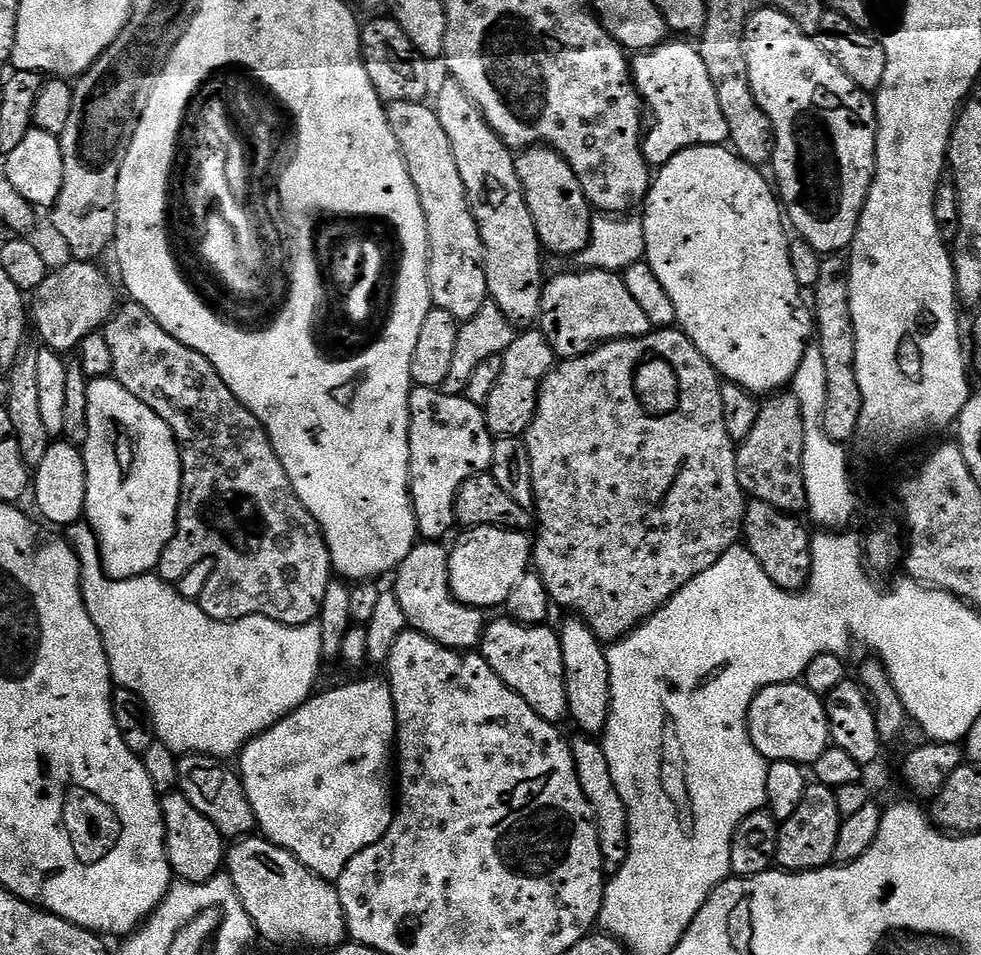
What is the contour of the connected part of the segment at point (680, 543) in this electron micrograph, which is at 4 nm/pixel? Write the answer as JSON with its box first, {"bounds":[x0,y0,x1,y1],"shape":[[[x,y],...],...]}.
{"bounds":[522,326,749,642],"shape":[[[676,326],[656,328],[651,332],[647,332],[645,336],[639,336],[638,338],[611,340],[608,344],[598,345],[593,352],[587,352],[584,356],[579,356],[573,360],[560,360],[542,382],[539,401],[536,403],[536,414],[530,422],[527,432],[522,437],[524,445],[530,450],[530,466],[534,470],[535,511],[538,513],[538,523],[534,528],[534,533],[536,532],[536,536],[534,535],[534,568],[535,571],[540,573],[542,582],[546,582],[546,590],[550,594],[553,605],[560,607],[561,604],[562,607],[569,608],[572,611],[569,613],[578,614],[579,619],[585,620],[588,623],[590,630],[601,642],[615,642],[628,635],[628,633],[633,632],[644,621],[650,619],[659,608],[663,608],[672,599],[674,594],[678,594],[678,590],[682,590],[682,586],[686,586],[694,578],[698,578],[698,574],[710,570],[710,566],[714,566],[714,562],[718,562],[718,558],[722,558],[722,554],[726,554],[726,550],[735,548],[741,543],[744,531],[744,515],[748,509],[749,501],[746,499],[746,494],[738,482],[738,466],[736,465],[737,445],[732,443],[730,434],[726,434],[726,418],[722,418],[721,383],[721,377],[712,369],[711,362],[700,353],[698,346],[694,346],[694,342],[690,337]]]}

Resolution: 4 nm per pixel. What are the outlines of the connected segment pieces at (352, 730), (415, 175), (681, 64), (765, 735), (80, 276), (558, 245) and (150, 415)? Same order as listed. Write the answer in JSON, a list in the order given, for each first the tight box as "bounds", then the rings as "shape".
[{"bounds":[238,679,396,882],"shape":[[[387,679],[356,680],[353,684],[344,684],[341,688],[332,688],[329,692],[313,695],[298,710],[294,710],[285,720],[280,720],[272,728],[255,736],[244,751],[239,753],[240,768],[238,775],[244,783],[244,793],[254,810],[256,828],[262,833],[263,839],[272,844],[282,846],[292,852],[316,876],[323,880],[335,882],[339,880],[342,870],[350,866],[350,858],[354,854],[362,854],[366,846],[374,846],[390,830],[390,822],[394,815],[394,745],[396,743],[396,703]]]},{"bounds":[387,102,490,322],"shape":[[[394,102],[388,104],[387,109],[390,130],[394,130],[394,138],[398,138],[398,146],[402,150],[402,158],[410,174],[410,182],[414,182],[414,190],[418,190],[422,214],[426,214],[428,281],[433,305],[454,314],[454,318],[461,322],[474,318],[474,314],[478,314],[478,310],[482,310],[482,306],[490,298],[486,286],[484,247],[478,234],[478,222],[474,222],[474,214],[468,205],[466,186],[462,186],[462,174],[458,174],[450,138],[446,138],[446,130],[442,130],[442,122],[438,122],[438,114],[431,103]]]},{"bounds":[631,38,728,166],"shape":[[[669,38],[648,52],[641,52],[631,61],[632,75],[640,95],[650,113],[650,123],[644,134],[644,156],[649,165],[659,166],[670,162],[674,154],[703,144],[723,145],[728,140],[726,114],[722,114],[722,102],[718,102],[718,90],[702,62],[702,54],[695,43],[684,38]]]},{"bounds":[748,682,830,766],"shape":[[[802,682],[761,688],[754,702],[748,707],[748,733],[753,746],[769,762],[781,760],[801,766],[812,766],[830,747],[823,699]]]},{"bounds":[30,259,118,354],"shape":[[[72,259],[68,265],[61,269],[51,269],[46,282],[38,286],[38,290],[30,296],[30,320],[34,325],[34,332],[40,335],[40,344],[49,348],[52,352],[61,354],[75,353],[79,349],[80,343],[87,336],[99,333],[104,325],[112,318],[112,313],[118,307],[116,292],[112,289],[112,284],[108,281],[106,273],[100,269],[99,263],[90,260]]]},{"bounds":[516,142,594,257],"shape":[[[538,142],[516,156],[516,169],[530,218],[534,218],[534,230],[540,239],[541,249],[545,253],[553,252],[556,256],[579,257],[592,241],[594,209],[582,190],[582,182],[578,182],[578,174],[570,170],[570,162],[566,162],[562,154],[548,145]]]},{"bounds":[82,378,182,580],"shape":[[[115,378],[93,380],[88,385],[88,437],[82,445],[82,451],[86,474],[88,475],[86,478],[86,506],[84,510],[87,523],[92,525],[100,543],[100,561],[104,566],[104,573],[111,580],[129,580],[135,576],[155,573],[160,567],[160,559],[166,550],[166,546],[176,533],[176,515],[180,509],[180,477],[182,475],[180,447],[176,444],[170,426],[166,426],[166,422],[162,418],[158,418],[158,414],[154,414],[154,410],[150,410],[150,406],[146,406],[141,400],[134,398],[134,394],[130,394],[130,390],[126,390]]]}]

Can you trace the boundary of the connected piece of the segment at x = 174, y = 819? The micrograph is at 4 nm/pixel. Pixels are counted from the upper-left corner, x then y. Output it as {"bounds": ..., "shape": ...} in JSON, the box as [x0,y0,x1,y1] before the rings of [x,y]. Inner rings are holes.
{"bounds":[160,790,226,884],"shape":[[[179,790],[167,793],[161,799],[160,809],[164,819],[164,845],[173,877],[186,884],[201,884],[221,875],[226,864],[226,838],[218,826],[214,826],[214,822],[210,822],[210,818],[196,809],[194,802]]]}

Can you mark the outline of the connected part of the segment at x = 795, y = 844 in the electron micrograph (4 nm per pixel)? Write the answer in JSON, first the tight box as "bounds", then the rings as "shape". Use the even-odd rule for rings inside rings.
{"bounds":[776,782,841,872],"shape":[[[817,782],[809,783],[806,794],[802,794],[802,806],[798,806],[798,810],[794,810],[794,814],[781,823],[776,864],[785,872],[817,872],[819,868],[829,867],[833,863],[834,846],[838,846],[841,819],[835,791]]]}

